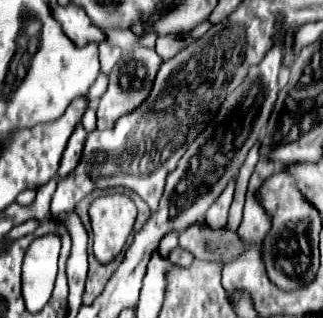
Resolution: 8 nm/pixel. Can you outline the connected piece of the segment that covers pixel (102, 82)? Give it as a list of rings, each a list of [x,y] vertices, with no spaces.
[[[101,73],[99,79],[95,81],[95,85],[89,89],[89,95],[85,95],[85,99],[89,99],[89,101],[99,99],[99,97],[105,93],[105,87],[107,87],[107,77]]]

